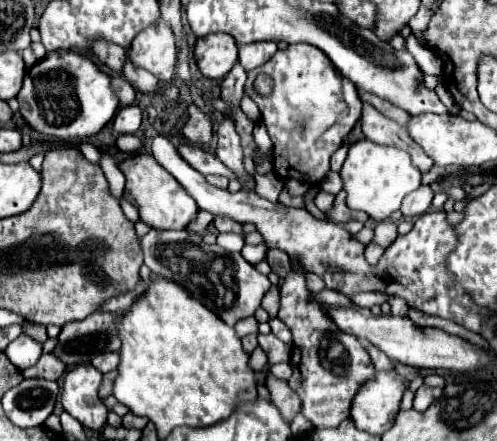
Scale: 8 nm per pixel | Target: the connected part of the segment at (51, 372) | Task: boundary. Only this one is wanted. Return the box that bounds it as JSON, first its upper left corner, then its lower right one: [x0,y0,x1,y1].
[23,354,65,380]

